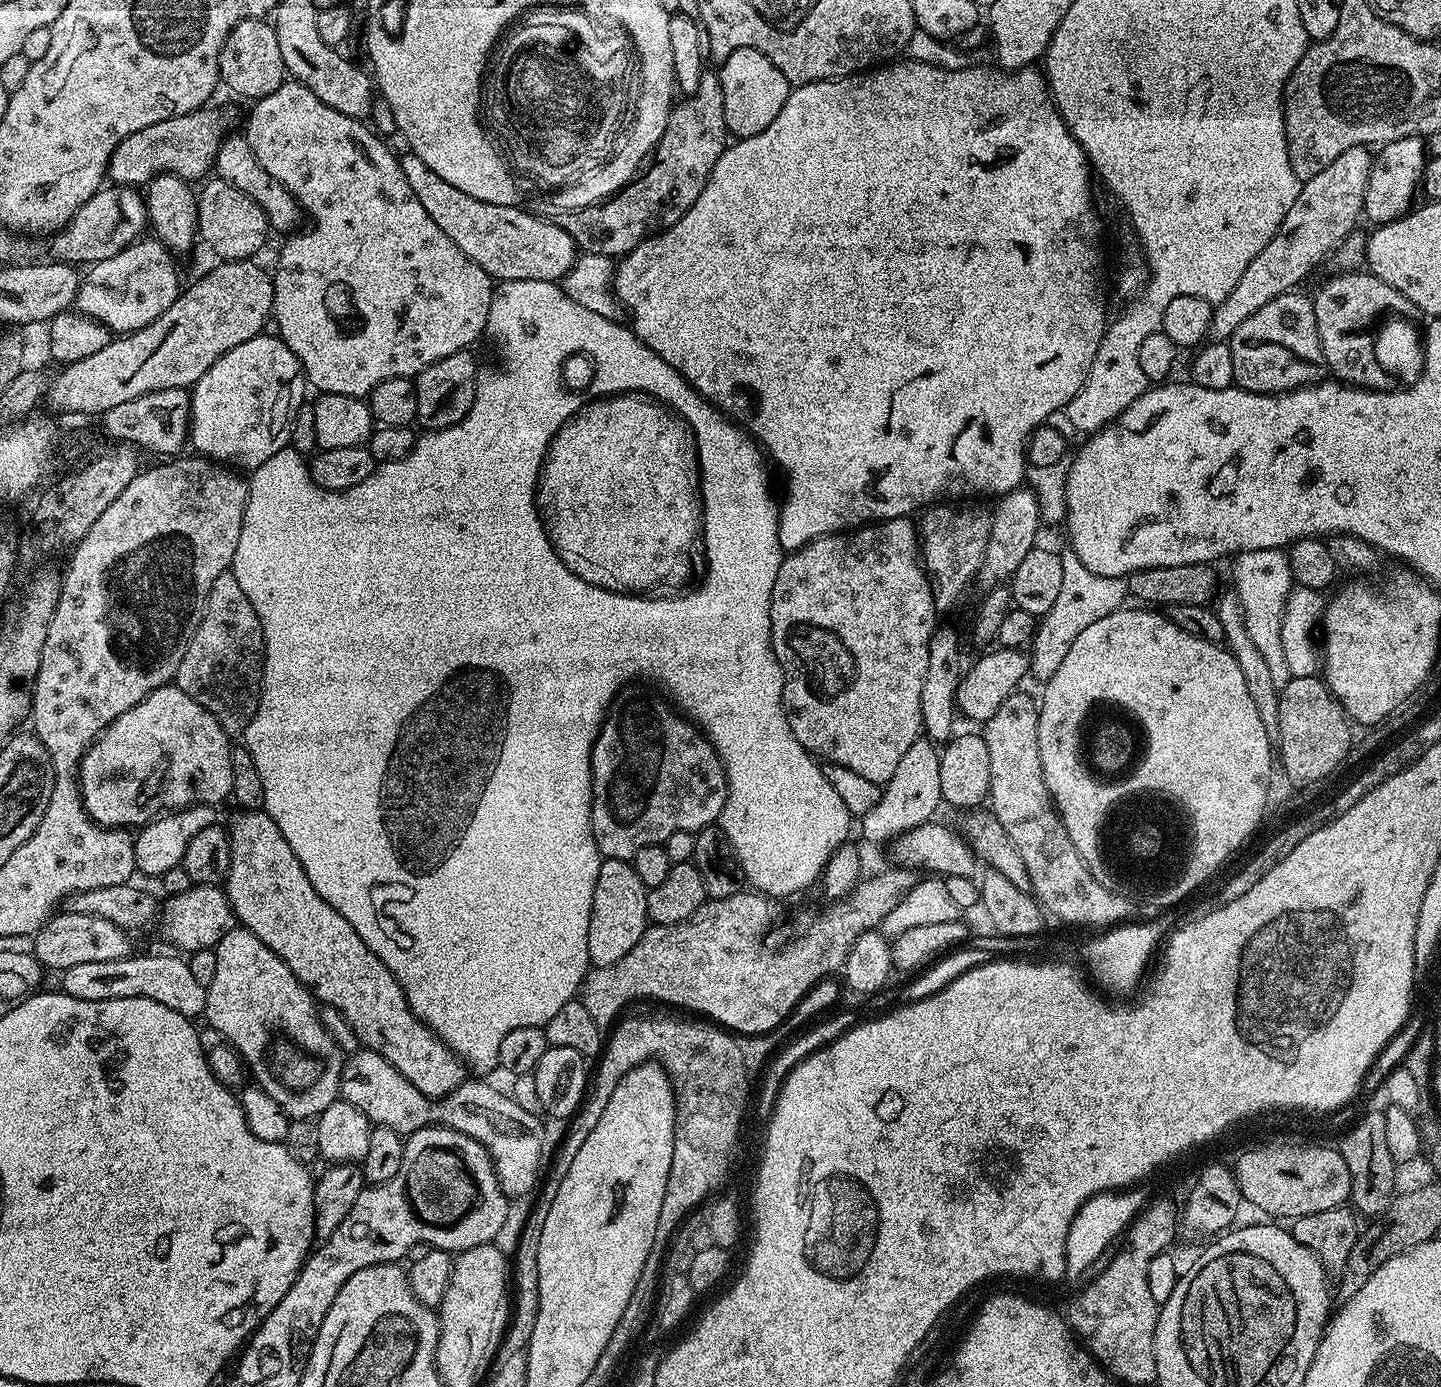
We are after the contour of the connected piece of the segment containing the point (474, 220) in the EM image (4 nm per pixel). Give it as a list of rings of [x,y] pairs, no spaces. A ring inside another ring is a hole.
[[[410,150],[399,157],[402,174],[406,174],[406,182],[410,182],[410,190],[414,190],[414,198],[422,202],[426,214],[434,218],[438,230],[466,254],[493,281],[506,280],[550,280],[560,282],[574,266],[578,249],[574,238],[556,224],[555,219],[543,220],[532,212],[523,212],[520,206],[507,204],[498,206],[494,202],[482,202],[478,198],[470,198],[470,194],[462,194],[458,186],[450,186],[422,162]]]

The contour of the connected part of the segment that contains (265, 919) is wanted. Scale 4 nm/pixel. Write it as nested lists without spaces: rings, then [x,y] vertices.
[[[240,810],[228,828],[230,838],[230,870],[222,887],[228,896],[232,912],[243,927],[249,928],[259,940],[266,942],[286,966],[302,982],[321,1005],[333,1008],[350,1026],[357,1041],[367,1051],[382,1054],[398,1074],[402,1074],[418,1090],[433,1098],[452,1092],[466,1079],[466,1068],[459,1056],[454,1055],[432,1030],[410,1010],[402,986],[386,970],[386,966],[358,938],[354,926],[346,922],[342,914],[328,900],[322,898],[318,890],[306,878],[302,862],[298,862],[296,852],[290,850],[290,842],[282,838],[282,830],[263,810]]]

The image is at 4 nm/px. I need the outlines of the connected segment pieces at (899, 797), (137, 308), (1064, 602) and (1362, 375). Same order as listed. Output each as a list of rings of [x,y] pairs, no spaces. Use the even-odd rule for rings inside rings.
[[[921,738],[906,750],[906,754],[902,754],[894,774],[883,785],[881,800],[859,821],[858,828],[864,831],[866,839],[880,844],[902,832],[911,832],[919,824],[929,823],[935,817],[932,815],[942,808],[942,777],[938,774],[940,753],[941,749],[931,740]]]
[[[141,238],[136,240],[118,254],[114,254],[114,258],[99,260],[83,273],[80,289],[76,295],[75,311],[79,312],[81,316],[89,316],[91,320],[106,325],[109,332],[113,334],[137,332],[150,326],[150,322],[154,322],[154,318],[161,316],[182,291],[176,260],[177,257],[157,239]]]
[[[1071,550],[1064,552],[1060,556],[1063,568],[1061,590],[1050,610],[1041,617],[1033,636],[1029,675],[1035,677],[1040,684],[1047,683],[1057,672],[1079,634],[1099,618],[1115,612],[1125,603],[1128,596],[1127,583],[1121,577],[1094,574],[1082,565],[1081,560]]]
[[[1344,270],[1336,275],[1340,276],[1330,277],[1312,302],[1327,371],[1337,381],[1357,388],[1395,390],[1411,384],[1422,371],[1422,360],[1419,355],[1400,356],[1404,324],[1396,316],[1415,317],[1414,302],[1367,270]]]

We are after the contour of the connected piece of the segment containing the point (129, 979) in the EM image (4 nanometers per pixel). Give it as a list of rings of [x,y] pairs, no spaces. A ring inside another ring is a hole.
[[[133,954],[131,956],[127,956],[124,960],[115,960],[114,962],[81,962],[79,966],[70,966],[59,973],[59,987],[67,994],[67,996],[82,998],[86,1002],[102,1002],[103,1000],[113,1000],[114,998],[150,998],[154,1002],[162,1002],[162,1006],[170,1006],[170,1010],[178,1010],[178,1014],[182,1014],[183,1016],[187,1016],[189,1018],[203,1017],[204,1007],[206,1006],[206,994],[208,993],[207,987],[202,982],[197,982],[194,979],[194,973],[190,970],[188,961],[183,955],[172,955],[176,956],[139,956],[139,954]]]

